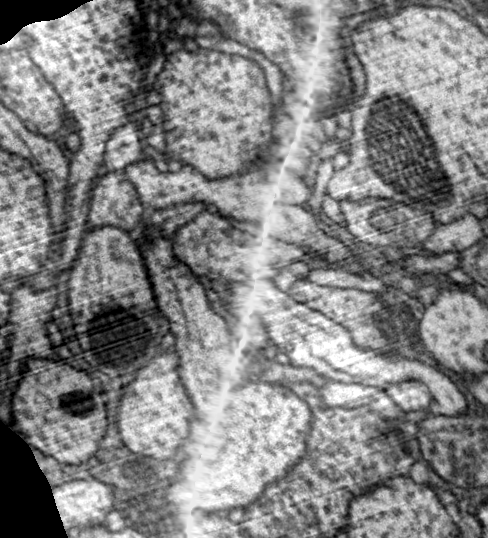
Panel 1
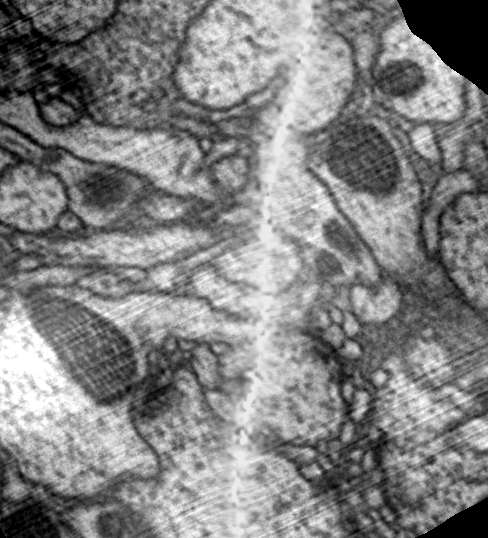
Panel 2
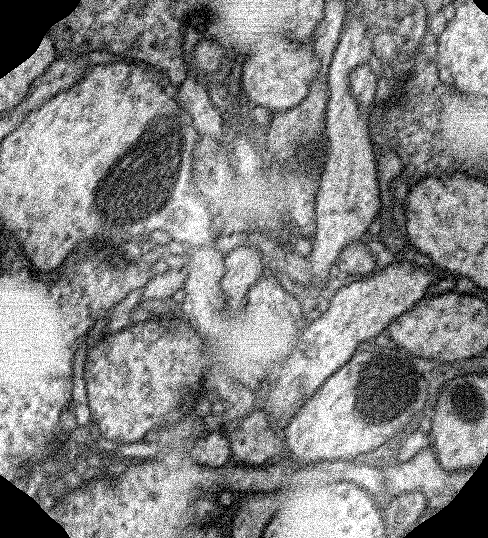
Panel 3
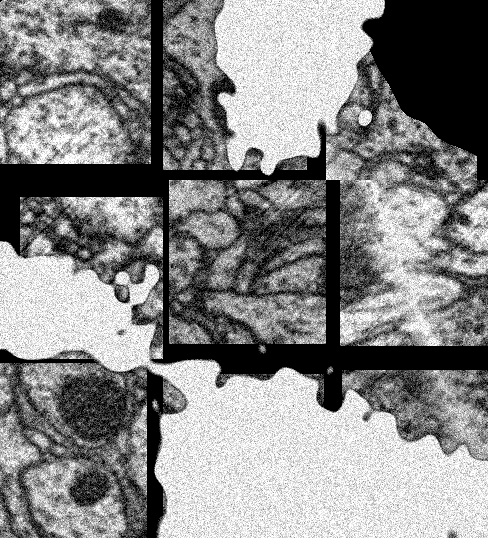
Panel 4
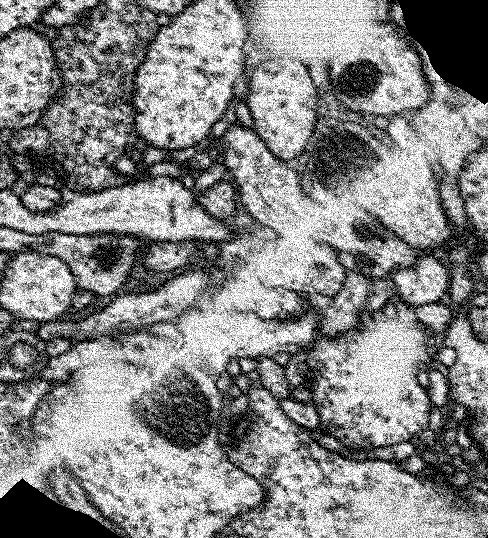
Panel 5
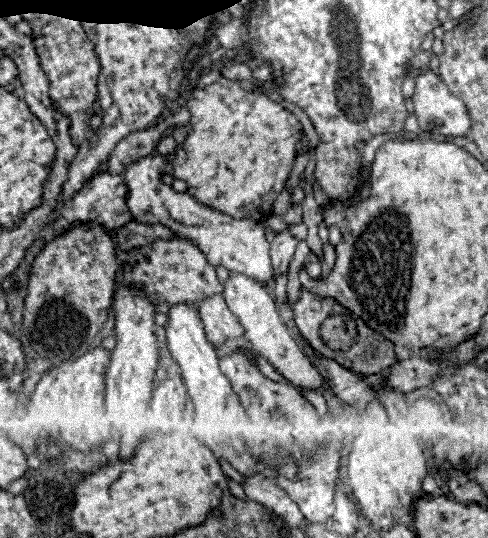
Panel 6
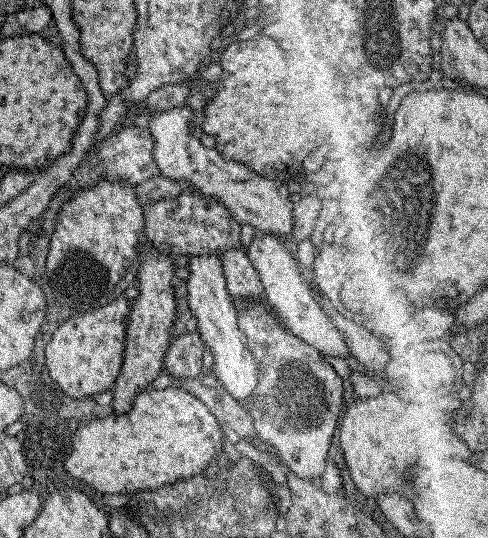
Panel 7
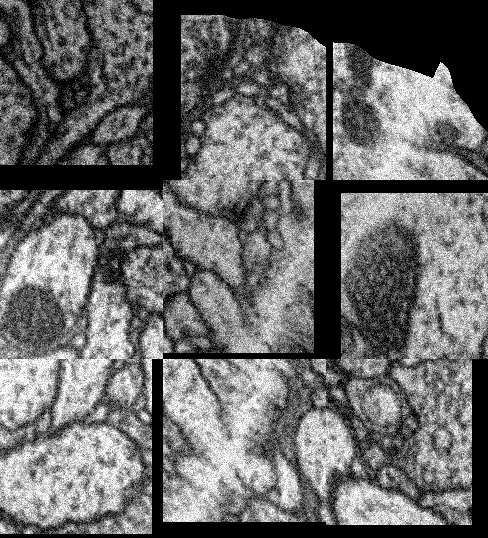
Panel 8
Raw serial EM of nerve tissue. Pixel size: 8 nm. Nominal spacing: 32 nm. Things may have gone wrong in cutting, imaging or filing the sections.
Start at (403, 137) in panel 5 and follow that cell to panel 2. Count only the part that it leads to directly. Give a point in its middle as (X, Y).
(423, 138)

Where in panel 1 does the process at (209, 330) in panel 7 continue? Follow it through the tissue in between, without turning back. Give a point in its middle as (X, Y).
(312, 339)

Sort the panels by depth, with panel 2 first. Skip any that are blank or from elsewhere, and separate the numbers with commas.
2, 5, 3, 4, 1, 8, 6, 7

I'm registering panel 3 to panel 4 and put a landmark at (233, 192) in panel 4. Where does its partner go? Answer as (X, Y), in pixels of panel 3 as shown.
(209, 243)

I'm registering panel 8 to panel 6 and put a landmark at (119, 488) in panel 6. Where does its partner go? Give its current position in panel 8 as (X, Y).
(43, 468)

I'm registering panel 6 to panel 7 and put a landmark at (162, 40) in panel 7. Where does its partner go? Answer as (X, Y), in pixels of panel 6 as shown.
(128, 87)

